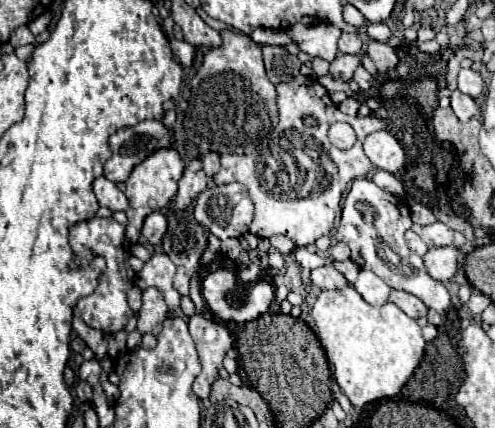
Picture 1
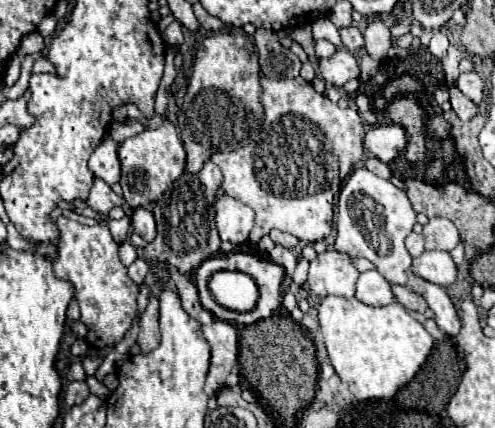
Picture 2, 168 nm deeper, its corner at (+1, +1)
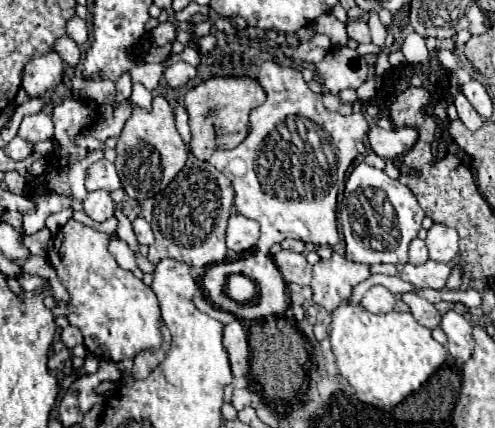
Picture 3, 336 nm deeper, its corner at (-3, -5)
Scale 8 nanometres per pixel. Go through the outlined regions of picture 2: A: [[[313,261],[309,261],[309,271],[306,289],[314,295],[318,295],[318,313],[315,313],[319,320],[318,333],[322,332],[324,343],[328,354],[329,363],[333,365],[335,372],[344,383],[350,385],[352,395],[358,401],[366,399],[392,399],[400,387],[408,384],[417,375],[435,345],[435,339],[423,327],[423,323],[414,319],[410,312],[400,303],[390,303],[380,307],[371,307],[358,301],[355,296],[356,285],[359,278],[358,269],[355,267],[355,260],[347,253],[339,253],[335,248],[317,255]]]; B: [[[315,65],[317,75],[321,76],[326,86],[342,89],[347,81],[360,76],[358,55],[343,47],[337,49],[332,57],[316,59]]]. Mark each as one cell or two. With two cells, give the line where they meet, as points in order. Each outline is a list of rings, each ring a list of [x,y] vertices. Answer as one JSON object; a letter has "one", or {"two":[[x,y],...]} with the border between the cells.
{"A":{"two":[[355,296],[346,297],[329,294],[318,299]]},"B":"one"}

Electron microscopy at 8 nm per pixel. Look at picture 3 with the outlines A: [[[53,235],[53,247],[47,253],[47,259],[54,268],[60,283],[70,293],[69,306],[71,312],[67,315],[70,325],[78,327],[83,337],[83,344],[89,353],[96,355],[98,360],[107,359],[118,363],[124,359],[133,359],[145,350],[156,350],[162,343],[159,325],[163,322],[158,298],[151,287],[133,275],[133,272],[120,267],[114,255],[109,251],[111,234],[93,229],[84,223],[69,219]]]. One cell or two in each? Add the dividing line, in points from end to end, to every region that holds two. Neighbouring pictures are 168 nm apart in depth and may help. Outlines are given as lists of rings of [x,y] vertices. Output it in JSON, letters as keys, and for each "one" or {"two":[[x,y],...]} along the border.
{"A":"one"}

